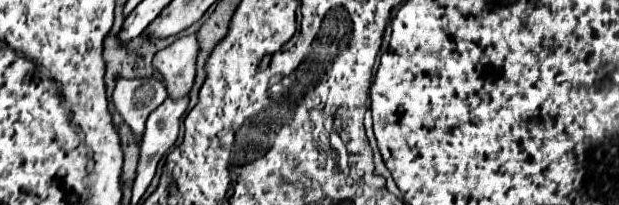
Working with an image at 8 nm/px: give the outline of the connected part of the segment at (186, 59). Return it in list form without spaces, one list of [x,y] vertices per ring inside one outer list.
[[[191,34],[175,40],[171,46],[155,54],[153,68],[161,72],[169,98],[179,100],[189,94],[195,78],[197,50],[197,38],[195,34]]]

